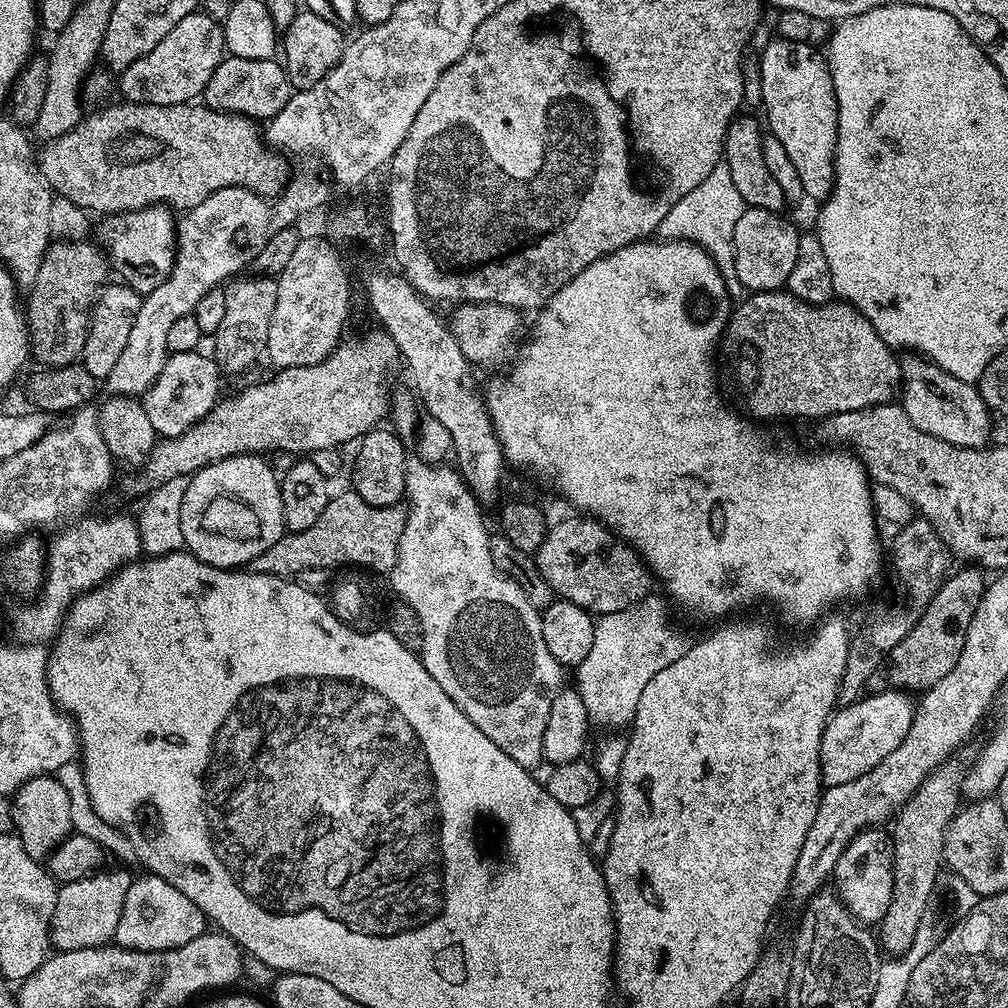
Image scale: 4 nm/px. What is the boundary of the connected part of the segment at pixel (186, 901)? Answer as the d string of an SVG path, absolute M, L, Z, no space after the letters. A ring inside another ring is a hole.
M151 874L137 875L130 890L124 896L122 918L118 918L115 943L122 948L133 948L139 952L161 952L167 948L186 946L206 931L206 917L178 886L170 886L162 878Z

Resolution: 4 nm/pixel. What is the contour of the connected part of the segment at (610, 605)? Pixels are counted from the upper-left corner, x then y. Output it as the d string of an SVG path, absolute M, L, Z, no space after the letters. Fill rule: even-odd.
M572 514L551 525L534 554L542 578L559 599L574 602L597 617L624 610L653 591L654 577L644 557L612 529L587 514Z

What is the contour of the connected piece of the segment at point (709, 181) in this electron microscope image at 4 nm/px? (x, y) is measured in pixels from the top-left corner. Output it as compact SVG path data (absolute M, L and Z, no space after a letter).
M721 162L702 178L702 182L698 182L698 186L694 186L694 190L690 190L690 194L674 202L670 214L662 218L658 232L670 240L691 240L694 244L701 244L711 254L725 281L732 282L736 280L734 226L738 226L738 218L742 218L745 207L742 194L738 194L730 178L730 170Z

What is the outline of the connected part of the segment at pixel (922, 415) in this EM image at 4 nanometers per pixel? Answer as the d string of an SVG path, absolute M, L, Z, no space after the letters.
M912 354L908 361L903 361L902 407L906 410L906 418L910 418L918 430L926 430L926 434L934 434L934 438L942 438L942 442L950 442L959 448L983 448L993 439L992 413L988 411L979 387L967 384L962 378L954 378L954 374L942 370L923 355Z

